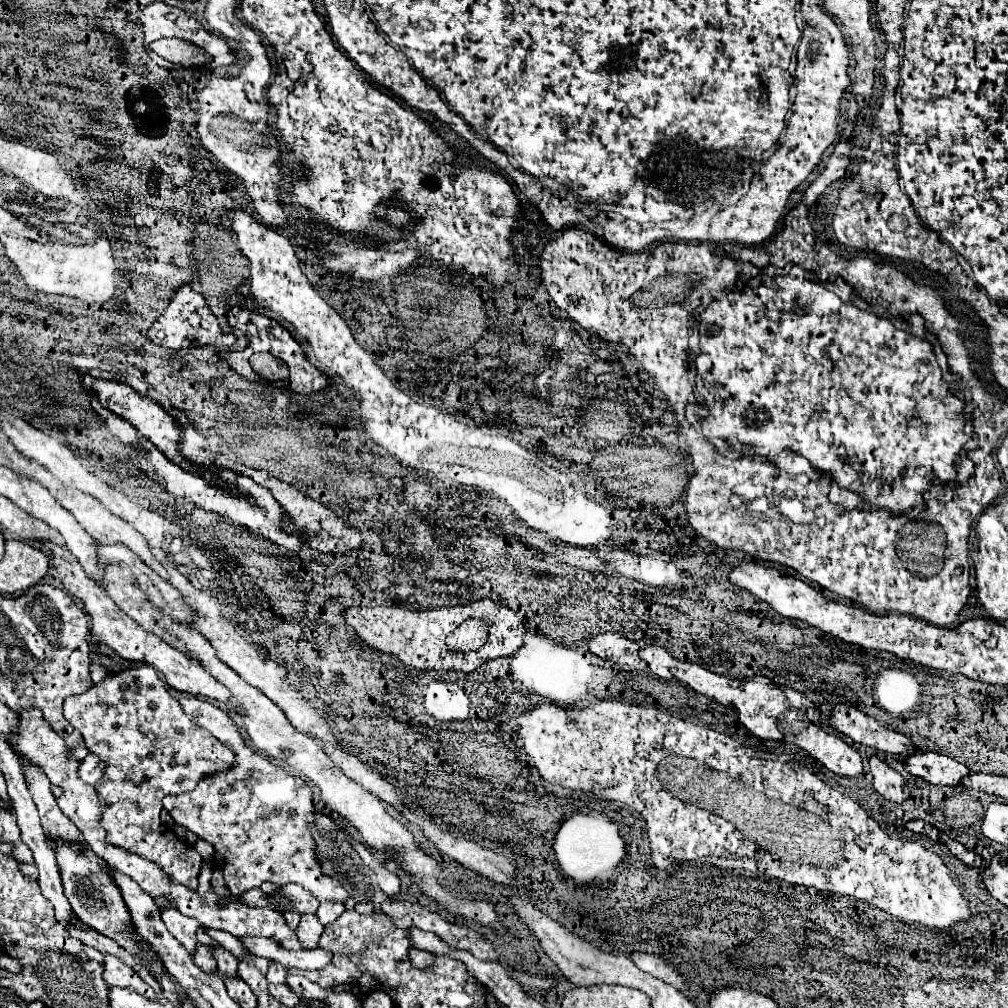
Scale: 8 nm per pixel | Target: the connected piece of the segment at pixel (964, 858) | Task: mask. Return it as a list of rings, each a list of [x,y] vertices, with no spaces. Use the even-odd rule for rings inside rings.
[[[941,836],[941,840],[943,840],[943,844],[945,844],[961,862],[965,862],[967,866],[983,866],[983,864],[985,864],[981,856],[977,856],[977,854],[975,854],[973,850],[969,850],[967,846],[951,840],[949,836]]]

